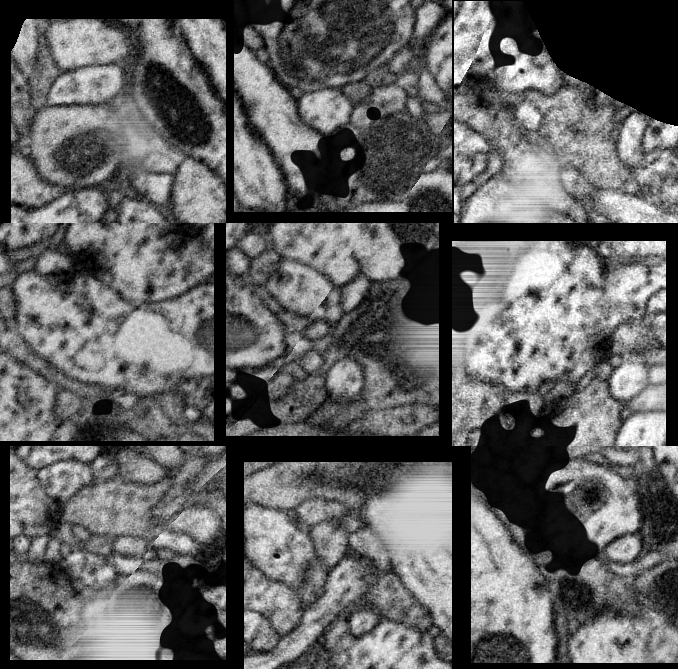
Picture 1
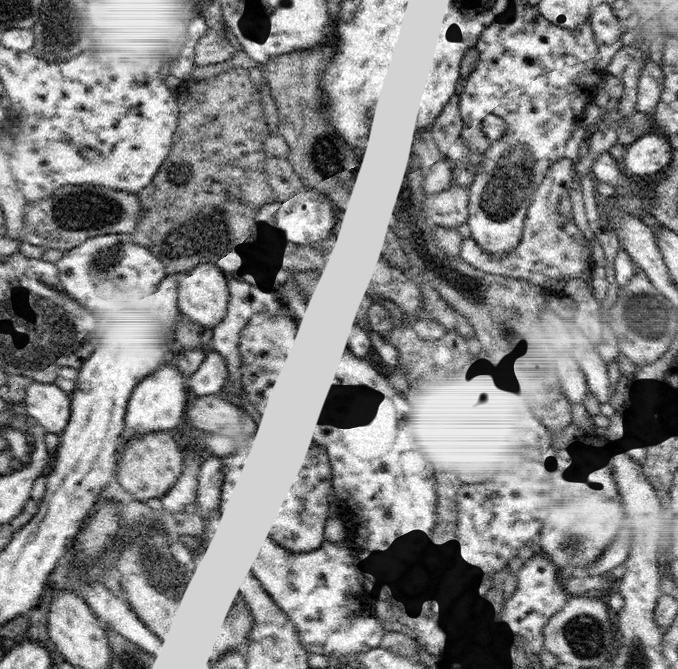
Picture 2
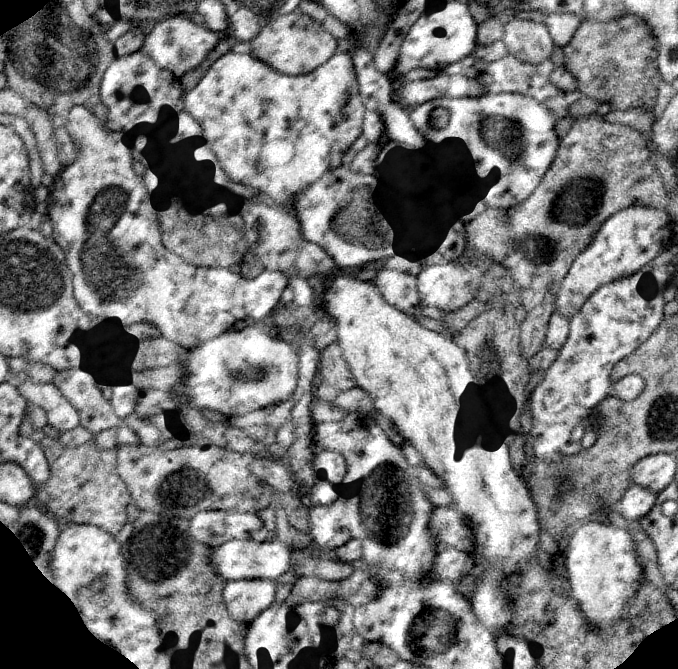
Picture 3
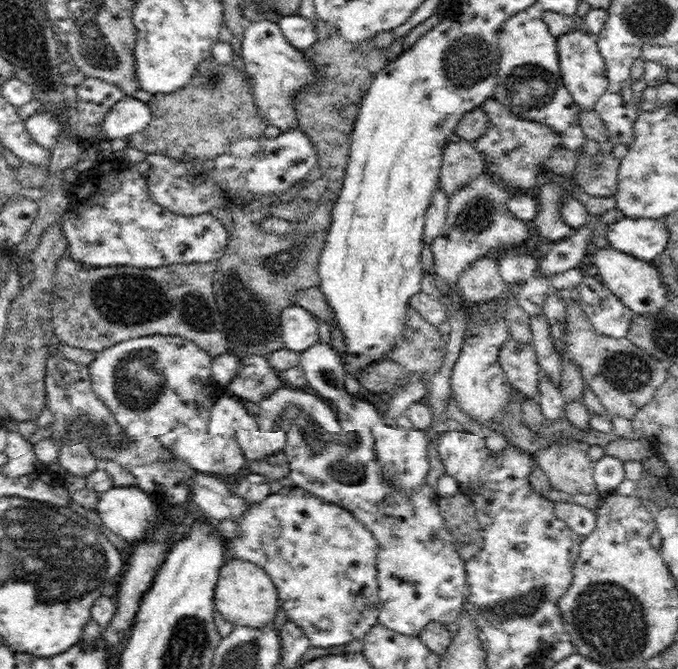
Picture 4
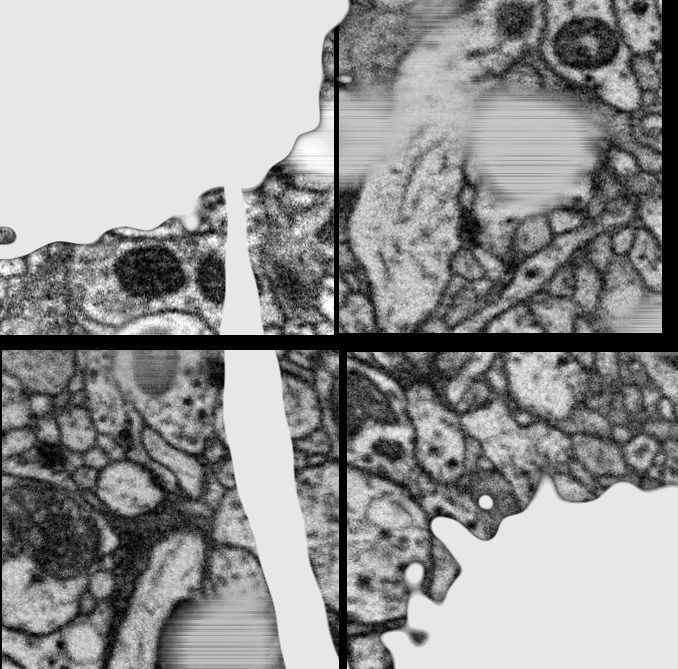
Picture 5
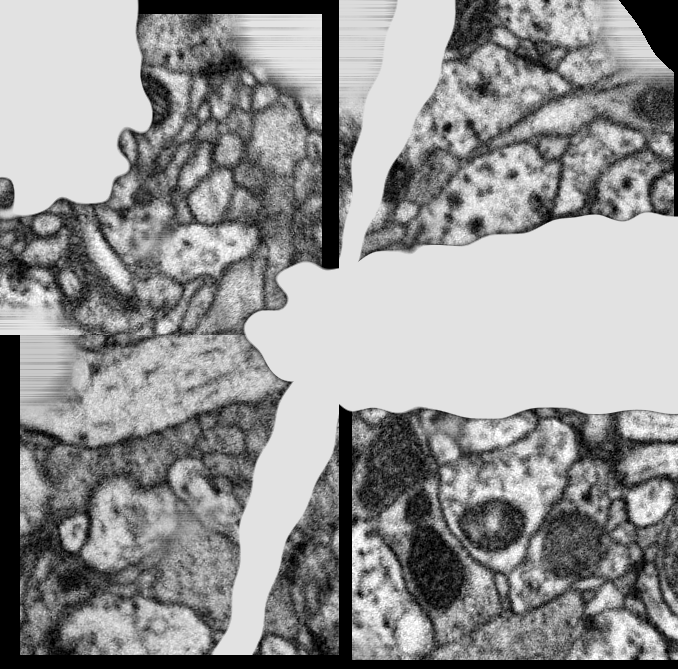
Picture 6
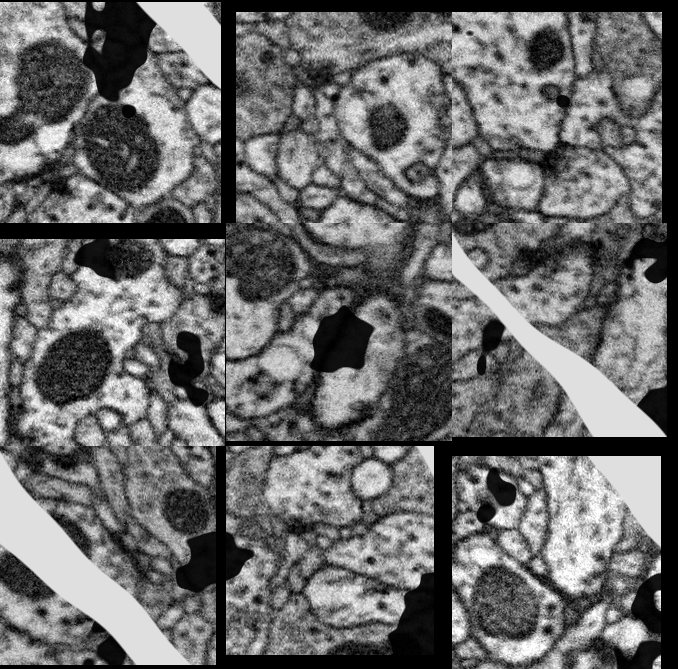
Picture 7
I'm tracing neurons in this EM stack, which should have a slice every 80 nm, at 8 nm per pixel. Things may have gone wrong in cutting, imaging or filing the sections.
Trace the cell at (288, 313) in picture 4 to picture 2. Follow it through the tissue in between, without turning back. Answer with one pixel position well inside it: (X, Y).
(304, 219)

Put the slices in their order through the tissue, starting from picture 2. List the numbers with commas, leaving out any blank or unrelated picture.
2, 1, 6, 4, 5, 3, 7

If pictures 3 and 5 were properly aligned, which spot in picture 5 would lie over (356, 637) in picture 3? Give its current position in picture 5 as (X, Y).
(646, 91)

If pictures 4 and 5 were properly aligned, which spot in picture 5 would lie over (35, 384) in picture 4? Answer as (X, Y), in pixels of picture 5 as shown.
(62, 359)

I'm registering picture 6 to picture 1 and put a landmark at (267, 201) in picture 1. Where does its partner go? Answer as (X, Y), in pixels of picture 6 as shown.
(608, 418)

